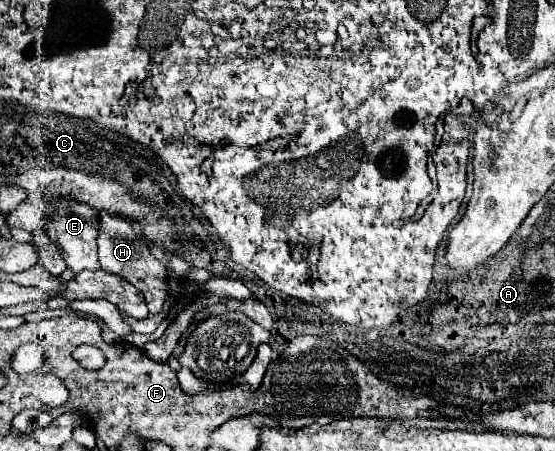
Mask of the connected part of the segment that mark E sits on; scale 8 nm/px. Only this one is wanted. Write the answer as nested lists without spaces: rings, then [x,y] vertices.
[[[61,195],[57,201],[55,201],[55,205],[51,205],[53,217],[51,217],[51,223],[47,227],[47,233],[49,233],[51,241],[59,245],[67,267],[73,269],[75,273],[81,273],[87,267],[89,269],[101,269],[101,263],[97,257],[97,237],[99,237],[97,211],[85,203],[71,199],[69,195]]]

